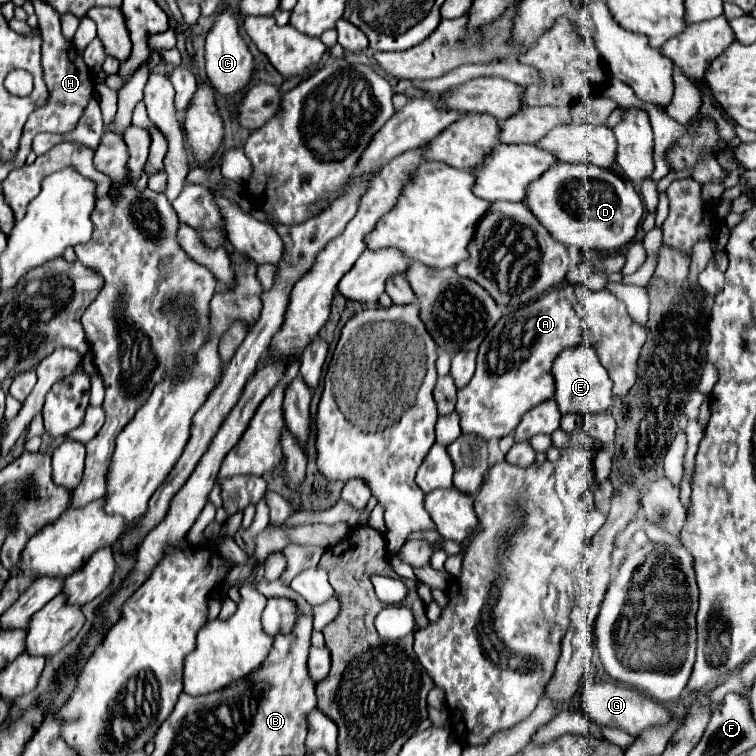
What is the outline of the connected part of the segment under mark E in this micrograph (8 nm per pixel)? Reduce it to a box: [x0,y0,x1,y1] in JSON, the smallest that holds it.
[553,346,611,414]

